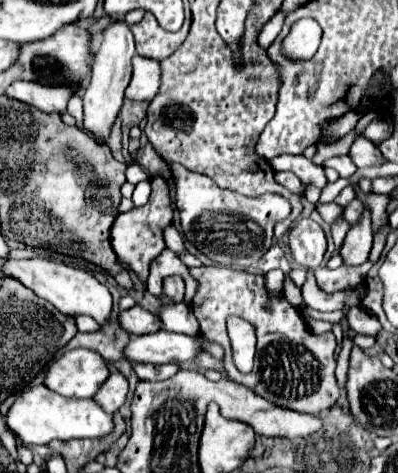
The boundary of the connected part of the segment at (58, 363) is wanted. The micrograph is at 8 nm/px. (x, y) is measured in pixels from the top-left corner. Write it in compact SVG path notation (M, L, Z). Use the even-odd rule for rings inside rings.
M77 348L65 352L49 366L45 386L61 396L91 398L107 378L107 362L93 350Z

